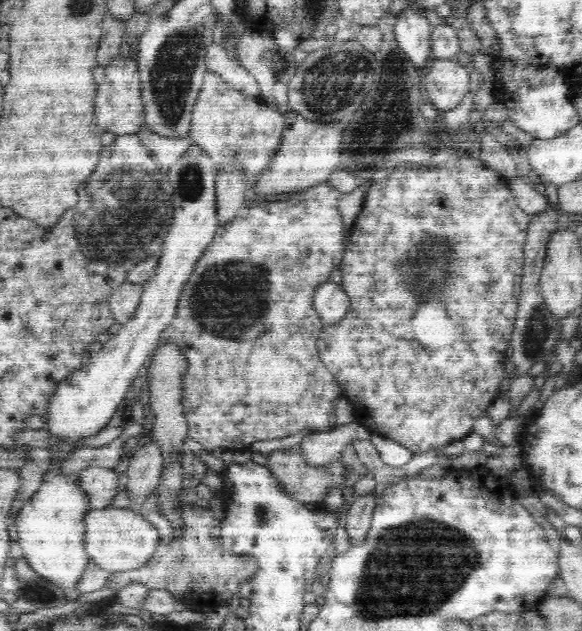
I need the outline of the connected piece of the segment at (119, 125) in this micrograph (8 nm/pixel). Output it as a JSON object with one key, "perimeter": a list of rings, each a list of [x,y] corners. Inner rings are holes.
{"perimeter":[[[134,56],[129,58],[115,57],[107,68],[104,78],[97,85],[97,95],[94,99],[95,123],[100,133],[110,131],[117,135],[133,135],[143,129],[145,123],[145,110],[142,103],[140,75],[138,62]]]}

